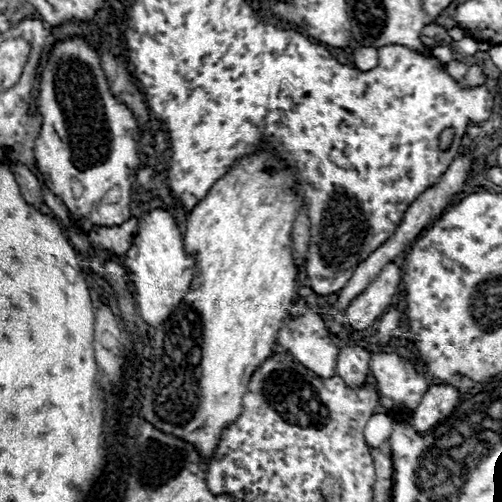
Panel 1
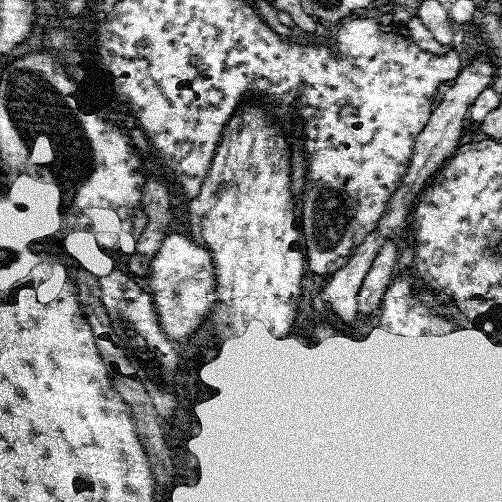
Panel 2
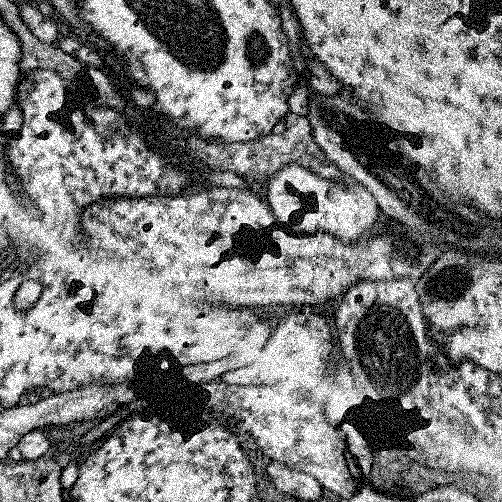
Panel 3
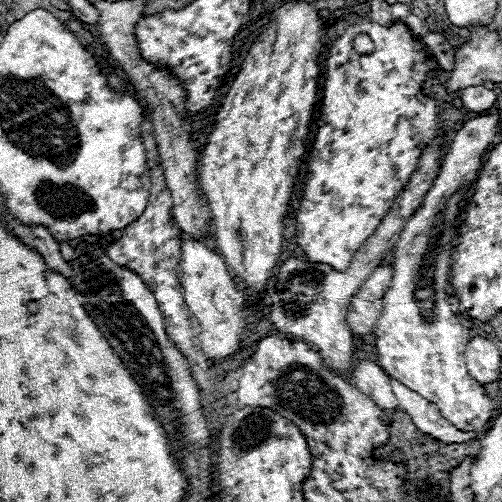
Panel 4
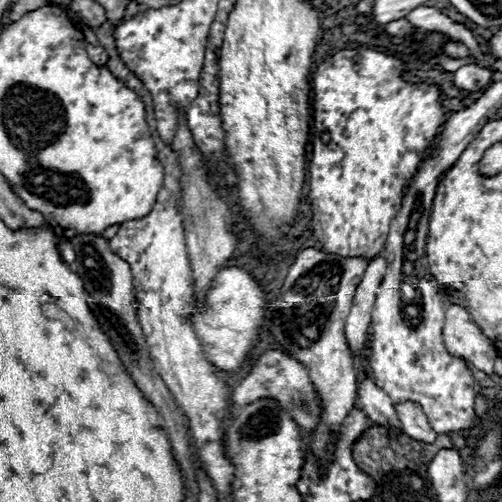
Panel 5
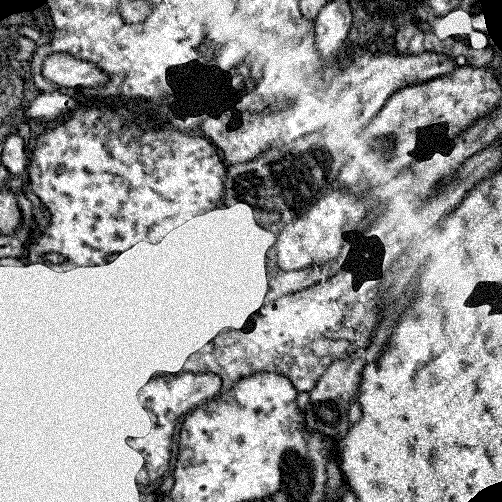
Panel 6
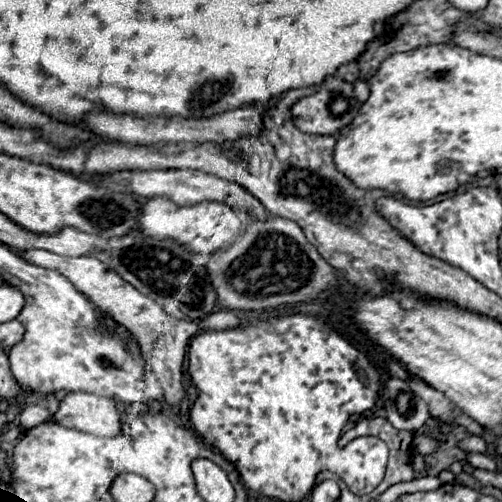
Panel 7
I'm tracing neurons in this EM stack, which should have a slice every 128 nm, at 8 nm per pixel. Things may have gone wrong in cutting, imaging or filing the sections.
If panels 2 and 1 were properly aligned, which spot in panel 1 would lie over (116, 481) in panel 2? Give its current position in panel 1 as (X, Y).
(73, 455)

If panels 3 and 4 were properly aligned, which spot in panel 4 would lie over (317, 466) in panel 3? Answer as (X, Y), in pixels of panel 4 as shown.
(459, 385)

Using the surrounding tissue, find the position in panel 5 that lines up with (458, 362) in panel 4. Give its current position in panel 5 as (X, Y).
(439, 344)

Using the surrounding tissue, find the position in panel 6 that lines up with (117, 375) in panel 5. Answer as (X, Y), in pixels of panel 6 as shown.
(424, 313)

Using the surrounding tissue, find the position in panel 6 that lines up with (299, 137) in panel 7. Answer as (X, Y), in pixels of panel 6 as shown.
(321, 374)

